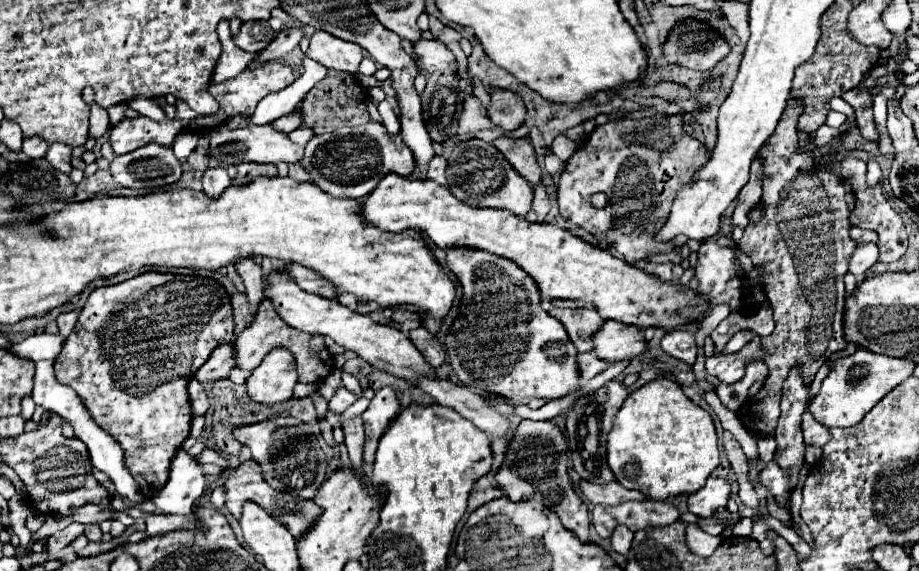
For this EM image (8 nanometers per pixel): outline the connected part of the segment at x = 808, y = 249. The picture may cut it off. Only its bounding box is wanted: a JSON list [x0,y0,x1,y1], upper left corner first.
[738,101,856,435]

